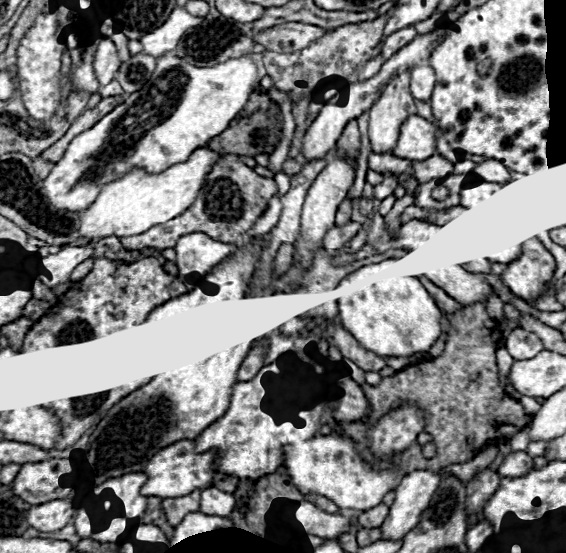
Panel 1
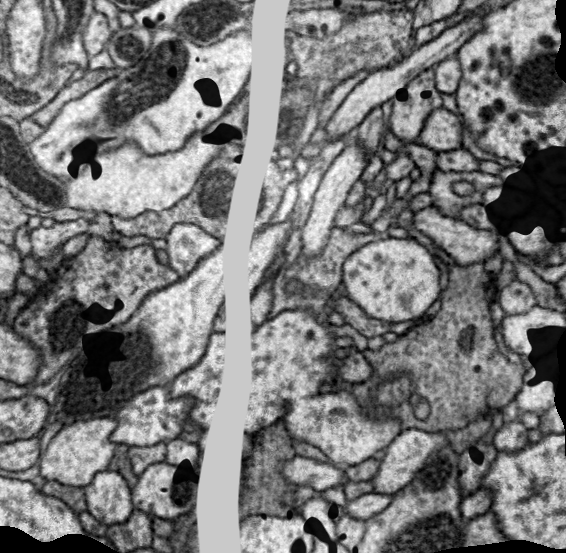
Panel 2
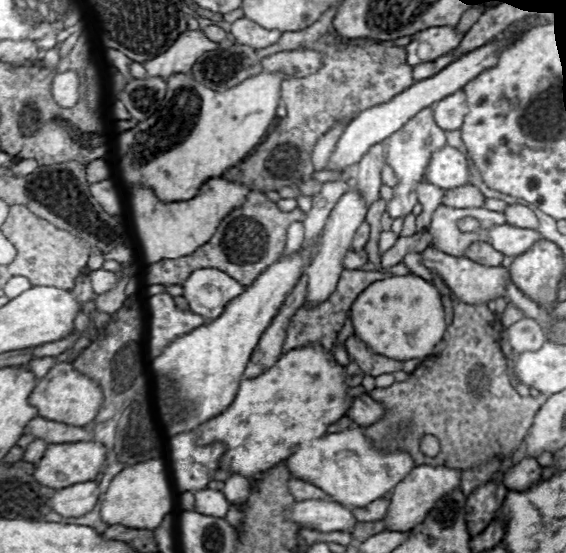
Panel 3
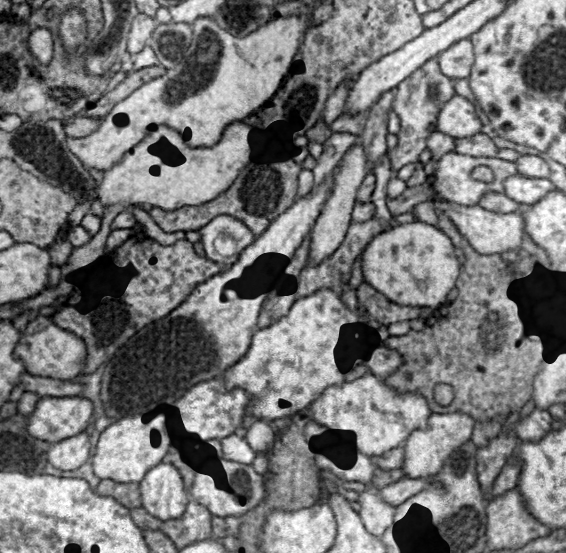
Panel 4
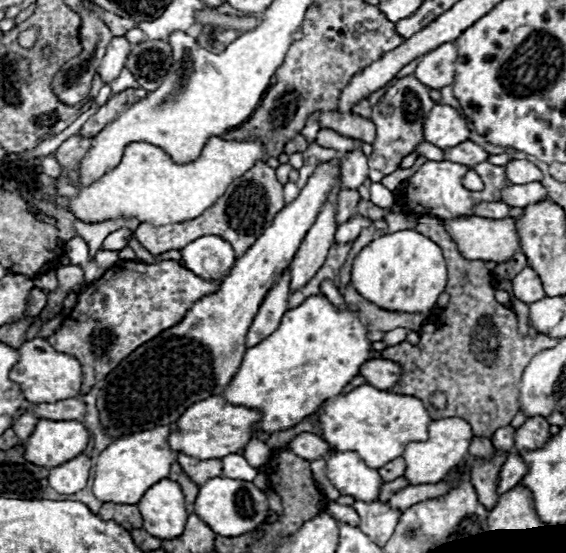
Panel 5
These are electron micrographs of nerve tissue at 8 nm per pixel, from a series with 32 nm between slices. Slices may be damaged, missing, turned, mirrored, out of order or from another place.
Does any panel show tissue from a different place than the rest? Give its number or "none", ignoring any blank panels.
none

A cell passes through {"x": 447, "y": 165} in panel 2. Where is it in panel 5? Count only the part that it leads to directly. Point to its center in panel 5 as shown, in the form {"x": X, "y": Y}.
{"x": 465, "y": 152}

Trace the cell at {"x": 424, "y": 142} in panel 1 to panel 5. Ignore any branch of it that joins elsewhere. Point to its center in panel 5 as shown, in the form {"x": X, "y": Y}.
{"x": 444, "y": 127}

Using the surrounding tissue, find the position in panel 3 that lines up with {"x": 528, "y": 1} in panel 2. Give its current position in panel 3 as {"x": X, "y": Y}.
{"x": 537, "y": 35}

